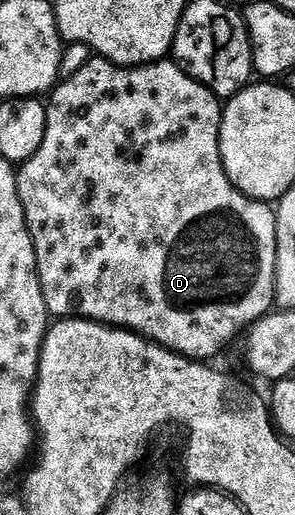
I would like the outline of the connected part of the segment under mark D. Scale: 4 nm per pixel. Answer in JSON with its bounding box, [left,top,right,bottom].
[16,56,278,360]

